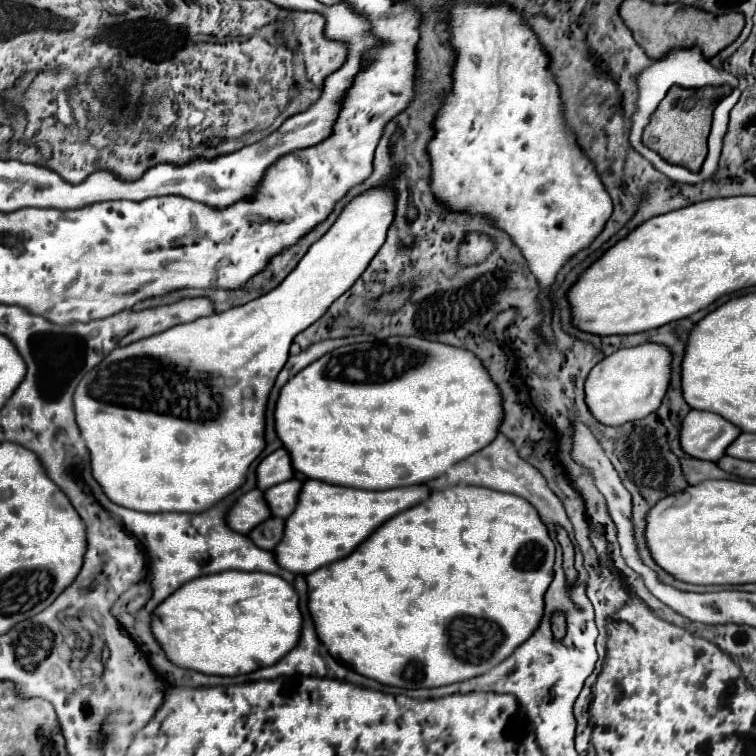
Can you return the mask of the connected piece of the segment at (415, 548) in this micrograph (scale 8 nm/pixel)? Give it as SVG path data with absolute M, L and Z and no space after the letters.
M452 485L440 491L432 491L432 497L428 497L428 501L422 501L420 505L414 505L412 509L406 509L404 513L398 513L396 517L388 519L384 525L380 525L380 529L376 529L376 533L372 533L372 537L362 541L348 557L334 561L332 565L324 565L324 569L316 569L316 573L306 575L308 611L312 615L316 635L320 637L320 641L324 641L328 653L334 659L338 657L356 673L380 681L384 685L402 687L402 689L444 687L492 671L500 661L510 657L514 649L522 645L536 631L544 615L544 593L552 583L552 573L554 573L552 565L554 565L554 543L548 537L546 525L536 515L536 509L528 505L528 501L512 493L508 495L488 487Z

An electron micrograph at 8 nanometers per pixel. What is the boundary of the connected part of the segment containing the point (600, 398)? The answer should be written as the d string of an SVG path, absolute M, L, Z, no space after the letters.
M654 343L620 349L604 357L586 377L586 407L602 425L624 425L628 421L644 419L660 407L670 383L670 361L668 349Z

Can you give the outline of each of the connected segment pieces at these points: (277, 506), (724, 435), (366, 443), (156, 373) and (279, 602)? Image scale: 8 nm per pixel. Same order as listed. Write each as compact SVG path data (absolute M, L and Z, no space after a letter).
M290 479L290 481L284 481L284 483L274 485L272 489L264 491L264 497L268 501L268 509L270 509L272 517L284 517L286 519L294 511L300 487L302 487L302 481Z
M690 411L680 429L680 445L690 457L718 461L738 435L740 429L716 413Z
M388 337L384 341L374 343L358 343L358 345L346 345L340 349L334 349L332 353L320 357L316 363L310 363L300 373L296 373L282 389L274 411L274 429L278 439L282 441L284 449L292 457L292 467L306 475L308 479L320 479L328 481L332 485L344 485L344 487L358 487L358 489L394 489L404 485L420 485L434 477L444 475L452 465L458 461L470 457L472 453L486 447L498 433L498 427L502 423L502 397L486 369L482 367L480 359L466 351L444 343L434 343L422 337Z
M380 187L380 189L372 189L364 195L358 195L356 199L352 199L344 211L340 213L338 221L330 227L330 231L318 239L308 253L302 257L302 261L298 263L298 267L270 293L240 305L240 307L232 307L226 309L224 313L214 313L208 315L204 319L196 319L192 323L184 323L184 325L176 325L166 329L160 335L152 335L146 339L140 339L132 345L126 347L118 347L112 353L108 353L102 361L100 367L96 365L88 375L82 377L82 381L78 383L76 391L74 391L74 413L76 413L76 423L80 427L80 433L84 437L84 445L90 451L90 467L92 467L92 477L98 481L98 485L102 487L102 491L108 495L110 501L116 501L120 507L126 509L134 509L134 511L144 511L144 513L164 513L164 511L178 511L178 513L200 513L208 507L212 507L214 503L218 503L222 497L226 497L228 493L232 493L234 489L238 489L244 481L246 481L246 471L252 465L252 461L262 453L264 449L264 411L266 411L266 403L268 403L268 395L270 389L276 381L276 375L280 373L280 369L284 367L286 359L288 359L288 349L292 345L292 339L304 331L306 327L310 327L314 321L318 321L324 311L346 291L352 287L352 283L364 273L364 269L368 267L368 261L372 261L372 257L378 253L378 249L382 247L382 243L386 241L386 231L392 223L392 215L394 215L394 191L388 187Z
M224 571L188 581L154 609L150 623L152 635L172 663L222 677L274 665L296 645L300 629L302 615L294 587L262 571Z

